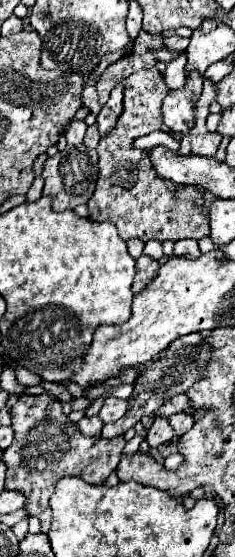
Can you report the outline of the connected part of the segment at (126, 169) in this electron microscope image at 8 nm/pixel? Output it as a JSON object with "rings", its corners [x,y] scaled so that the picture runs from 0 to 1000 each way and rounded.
{"rings":[[[609,122],[557,133],[523,154],[523,205],[506,208],[489,233],[464,233],[413,262],[421,323],[396,352],[370,363],[379,391],[404,399],[481,399],[523,431],[583,424],[609,434],[753,434],[779,427],[855,431],[889,424],[898,409],[881,399],[881,381],[864,373],[864,345],[821,334],[762,334],[745,327],[677,320],[634,287],[634,273],[566,266],[574,248],[643,241],[651,233],[677,233],[694,223],[685,192],[719,165],[694,133],[668,122]]]}

